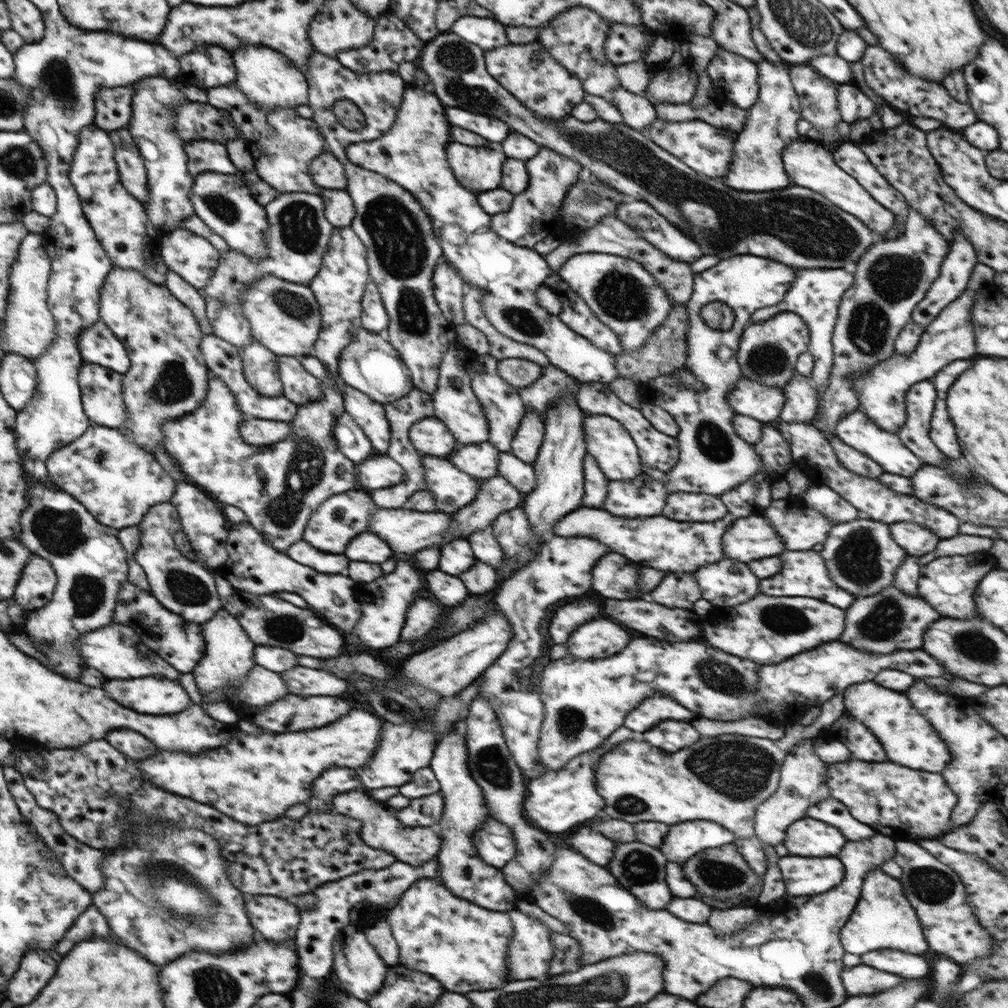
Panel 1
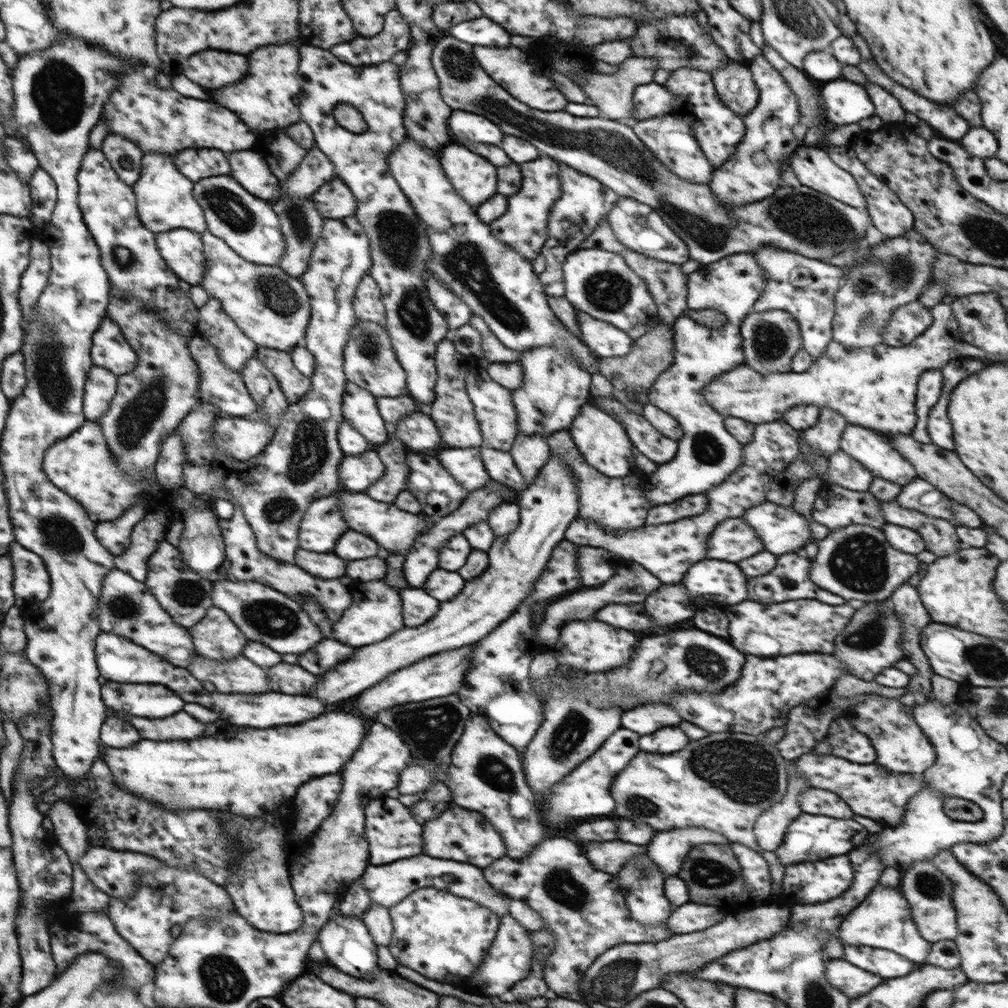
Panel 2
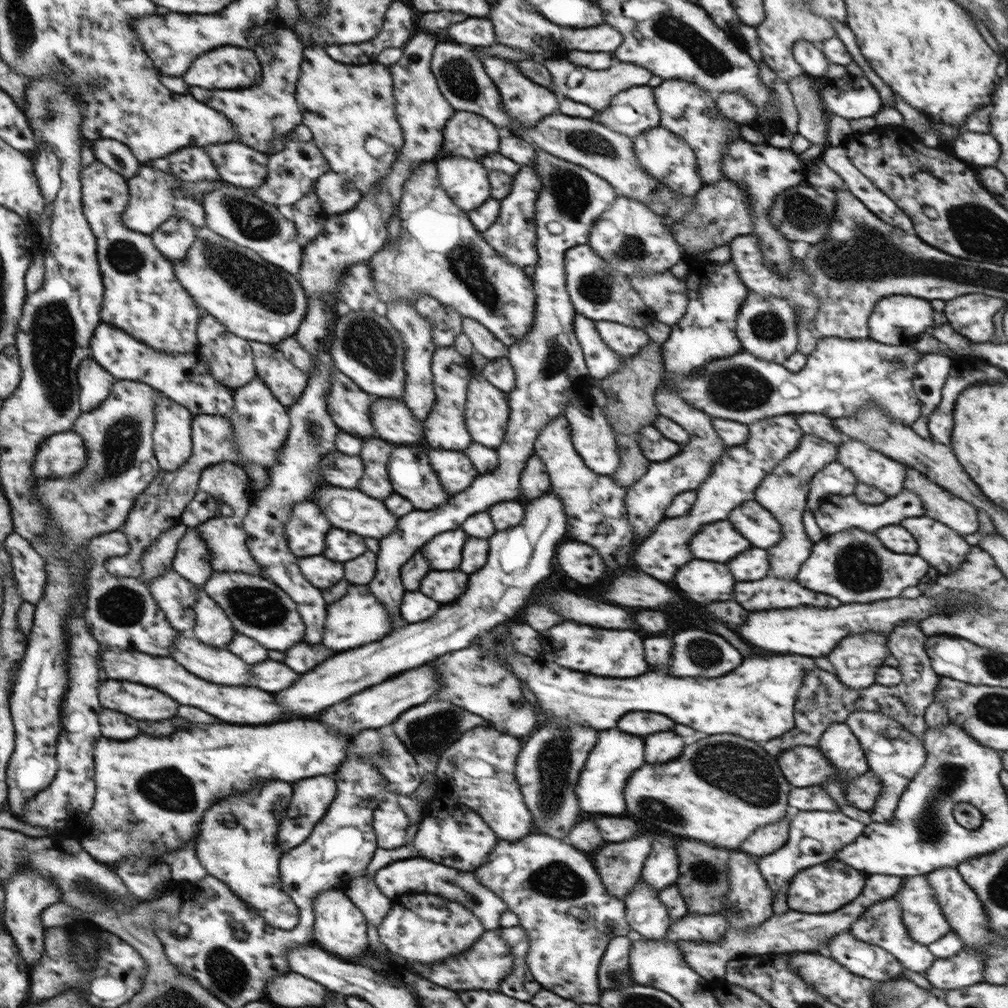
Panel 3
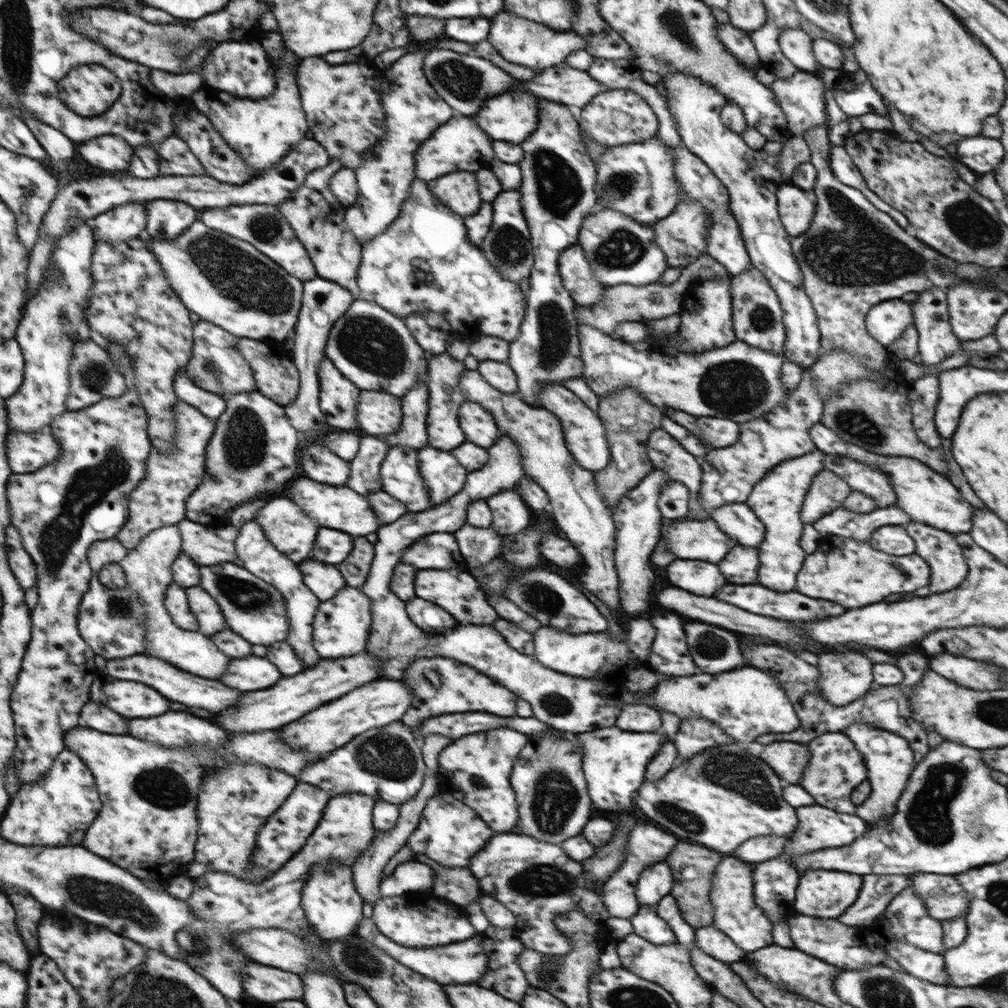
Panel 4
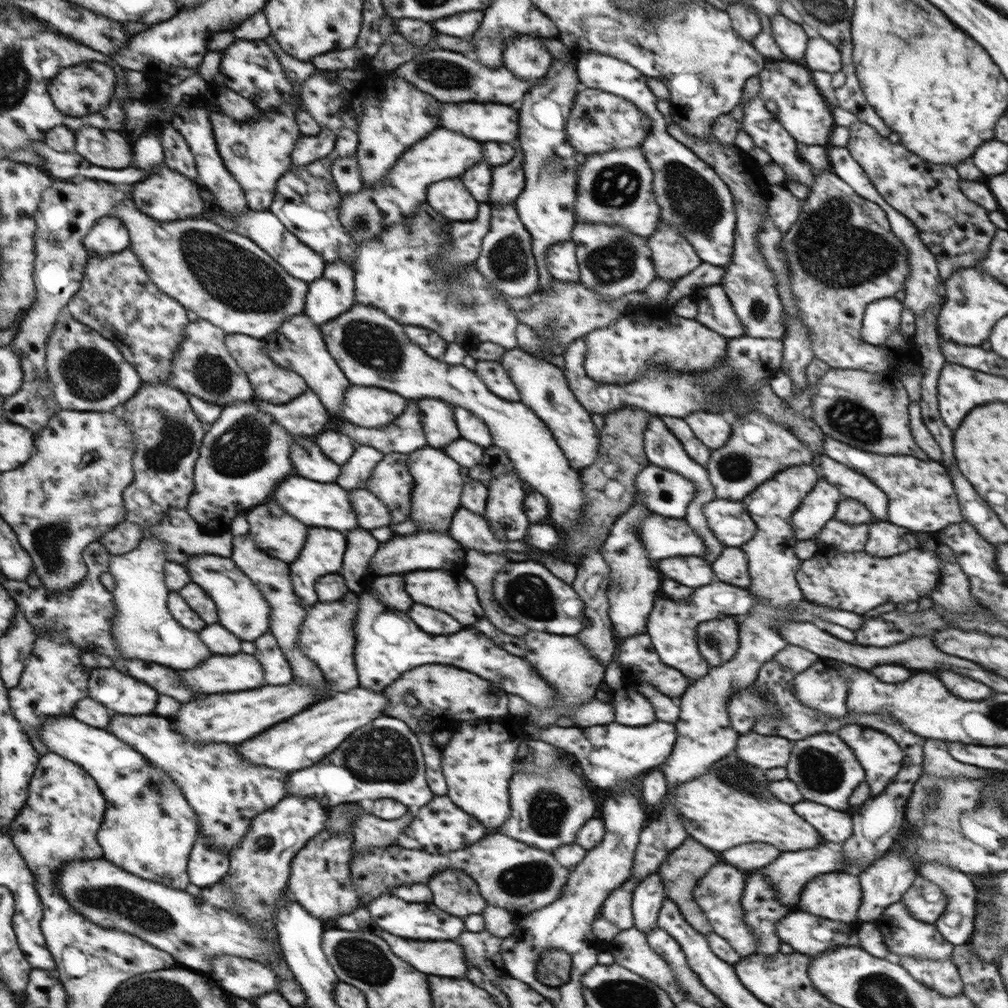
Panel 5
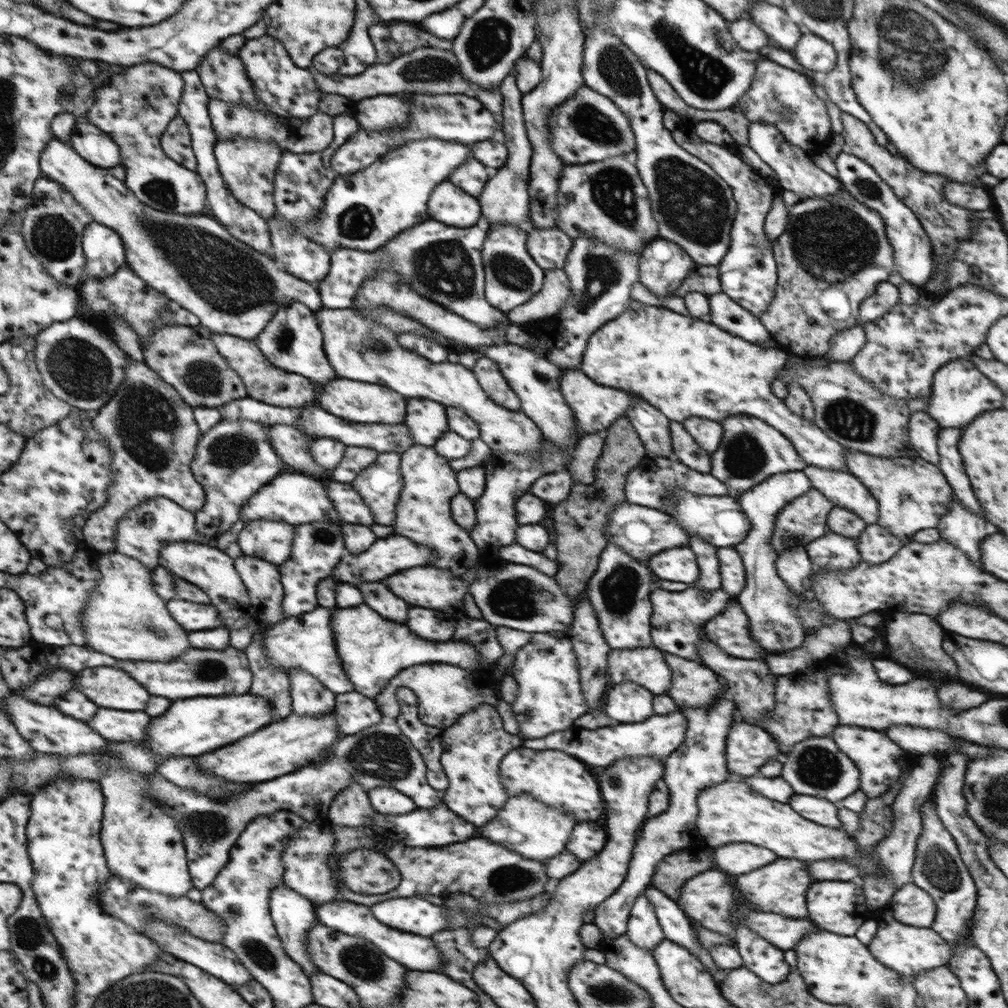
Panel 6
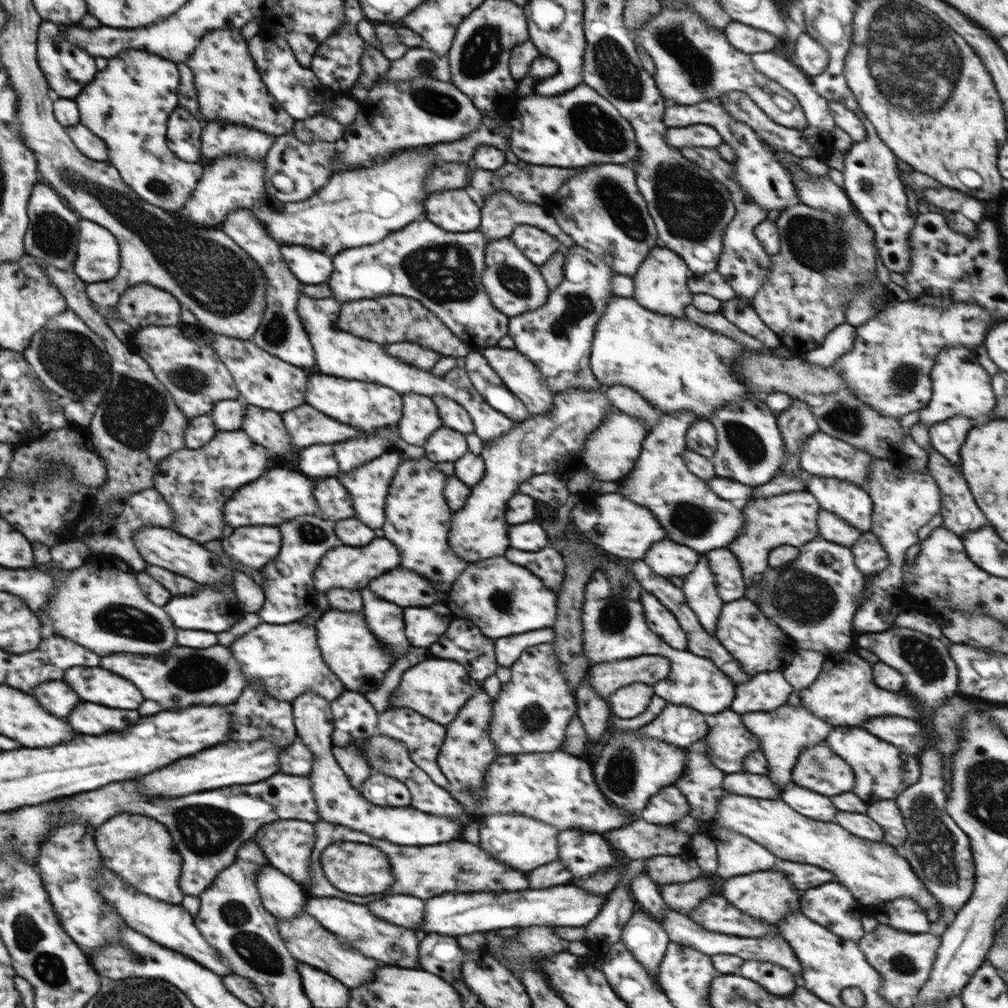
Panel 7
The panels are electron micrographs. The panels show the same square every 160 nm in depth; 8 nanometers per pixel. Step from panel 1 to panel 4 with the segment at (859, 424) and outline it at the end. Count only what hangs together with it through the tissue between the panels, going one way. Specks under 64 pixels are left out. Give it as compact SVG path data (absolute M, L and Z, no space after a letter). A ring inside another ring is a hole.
M826 455L824 469L837 474L852 491L862 492L876 501L877 508L888 508L897 501L886 474L847 456Z

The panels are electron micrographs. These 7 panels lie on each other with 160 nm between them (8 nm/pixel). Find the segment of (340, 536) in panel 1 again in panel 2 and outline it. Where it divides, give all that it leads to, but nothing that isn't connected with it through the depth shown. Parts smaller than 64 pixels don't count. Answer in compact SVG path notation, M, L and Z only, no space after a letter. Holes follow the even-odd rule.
M336 494L314 500L300 522L300 548L312 552L332 552L340 534L348 530L338 510Z

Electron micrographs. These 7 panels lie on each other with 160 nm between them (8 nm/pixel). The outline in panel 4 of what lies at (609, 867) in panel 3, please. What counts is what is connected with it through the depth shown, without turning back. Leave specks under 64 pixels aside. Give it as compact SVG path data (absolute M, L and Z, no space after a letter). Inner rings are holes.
M637 824L630 831L624 862L611 876L610 880L604 882L602 886L602 902L605 904L610 916L614 916L614 918L630 919L638 912L641 906L636 898L635 890L640 873L649 866L666 860L672 849L680 841L676 836L664 834L658 828L648 828L648 832L652 832L652 834L644 834L644 824Z

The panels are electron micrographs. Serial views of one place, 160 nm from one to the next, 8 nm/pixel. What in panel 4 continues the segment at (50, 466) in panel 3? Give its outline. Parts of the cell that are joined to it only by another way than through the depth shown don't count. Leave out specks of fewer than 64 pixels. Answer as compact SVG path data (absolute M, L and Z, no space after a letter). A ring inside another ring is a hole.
M8 431L6 456L16 474L36 472L61 455L60 441L50 432Z

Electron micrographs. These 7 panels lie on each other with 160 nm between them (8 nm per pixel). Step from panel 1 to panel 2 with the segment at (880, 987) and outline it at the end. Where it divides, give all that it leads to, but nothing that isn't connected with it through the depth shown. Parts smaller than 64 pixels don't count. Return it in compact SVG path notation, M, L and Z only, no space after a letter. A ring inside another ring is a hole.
M830 959L826 963L825 975L832 986L851 999L868 994L883 981L882 977L840 959Z

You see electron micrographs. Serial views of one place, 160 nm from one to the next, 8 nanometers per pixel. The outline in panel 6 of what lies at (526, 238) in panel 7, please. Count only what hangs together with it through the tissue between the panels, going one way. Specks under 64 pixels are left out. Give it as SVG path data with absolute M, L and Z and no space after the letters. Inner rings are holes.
M558 227L551 229L526 228L526 248L534 262L545 269L562 269L571 251L573 238Z

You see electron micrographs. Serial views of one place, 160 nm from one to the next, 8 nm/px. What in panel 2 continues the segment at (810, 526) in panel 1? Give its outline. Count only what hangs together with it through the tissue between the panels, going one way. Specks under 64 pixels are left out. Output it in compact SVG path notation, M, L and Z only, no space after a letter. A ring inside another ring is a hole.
M763 502L752 506L742 516L772 554L789 554L800 551L813 535L808 521L790 506Z

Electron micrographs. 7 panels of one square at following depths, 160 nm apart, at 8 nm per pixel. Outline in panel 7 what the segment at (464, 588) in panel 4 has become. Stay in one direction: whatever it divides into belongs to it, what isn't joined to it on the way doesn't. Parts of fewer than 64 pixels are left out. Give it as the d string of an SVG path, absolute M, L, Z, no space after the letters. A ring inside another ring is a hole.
M394 568L378 578L374 578L368 588L380 598L394 602L402 608L406 606L430 606L436 602L436 592L424 578L410 570Z

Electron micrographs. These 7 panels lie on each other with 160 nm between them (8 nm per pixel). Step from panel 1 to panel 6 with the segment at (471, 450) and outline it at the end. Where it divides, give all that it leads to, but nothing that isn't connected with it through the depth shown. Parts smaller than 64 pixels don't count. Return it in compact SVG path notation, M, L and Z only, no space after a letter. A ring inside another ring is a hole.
M414 444L401 454L400 472L403 489L395 506L394 532L414 538L416 544L432 548L438 558L436 568L452 570L454 576L462 576L468 568L478 564L478 547L470 540L469 533L460 528L451 515L451 498L460 493L456 472L433 447Z

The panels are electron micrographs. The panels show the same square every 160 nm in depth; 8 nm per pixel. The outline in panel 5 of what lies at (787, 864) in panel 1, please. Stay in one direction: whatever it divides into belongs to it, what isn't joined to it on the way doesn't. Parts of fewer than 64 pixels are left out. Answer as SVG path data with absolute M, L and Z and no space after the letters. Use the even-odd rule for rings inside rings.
M841 872L836 874L822 874L816 876L804 886L800 896L798 910L804 911L830 921L843 922L844 924L858 924L858 909L861 903L863 892L860 886L859 877L854 874Z

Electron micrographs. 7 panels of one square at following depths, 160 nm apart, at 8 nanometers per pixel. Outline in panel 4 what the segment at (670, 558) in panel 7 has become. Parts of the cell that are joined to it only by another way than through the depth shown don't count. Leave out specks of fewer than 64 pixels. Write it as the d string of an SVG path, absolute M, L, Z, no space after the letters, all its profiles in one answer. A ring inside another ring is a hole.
M674 560L672 566L666 568L666 576L674 586L698 596L712 596L726 584L718 566L710 562Z

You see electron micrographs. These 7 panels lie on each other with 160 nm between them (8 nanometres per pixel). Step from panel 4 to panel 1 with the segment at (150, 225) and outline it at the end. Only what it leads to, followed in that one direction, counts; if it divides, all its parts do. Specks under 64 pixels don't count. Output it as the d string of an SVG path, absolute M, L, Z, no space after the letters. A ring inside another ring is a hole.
M174 229L165 232L160 237L159 255L164 264L171 269L171 272L179 274L188 284L194 288L205 288L210 284L210 280L215 276L218 267L219 252L211 242L203 236L198 236L194 232L186 229Z

